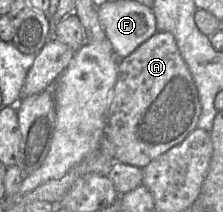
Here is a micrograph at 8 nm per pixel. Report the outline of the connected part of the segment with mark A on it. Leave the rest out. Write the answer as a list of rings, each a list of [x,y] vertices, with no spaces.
[[[157,31],[130,55],[117,59],[117,79],[108,109],[105,137],[114,147],[116,162],[142,169],[197,128],[201,114],[199,94],[170,32]]]

